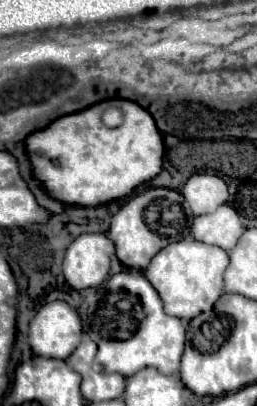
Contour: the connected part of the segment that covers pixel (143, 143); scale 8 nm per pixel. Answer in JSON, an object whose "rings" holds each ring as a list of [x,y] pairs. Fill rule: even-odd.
{"rings":[[[129,100],[99,102],[87,110],[63,116],[27,138],[34,177],[53,198],[75,206],[99,206],[131,195],[139,184],[153,180],[161,172],[163,152],[163,136],[153,116]],[[109,106],[123,110],[125,120],[119,128],[107,128],[101,122],[101,114]]]}

